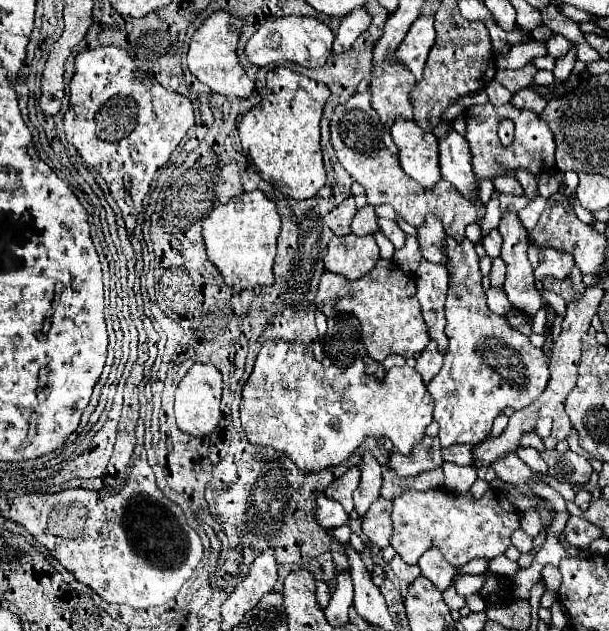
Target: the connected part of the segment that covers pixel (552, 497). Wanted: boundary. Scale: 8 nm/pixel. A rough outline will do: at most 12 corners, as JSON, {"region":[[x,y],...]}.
{"region":[[533,478],[531,490],[549,500],[556,512],[567,511],[563,497],[542,480]]}

